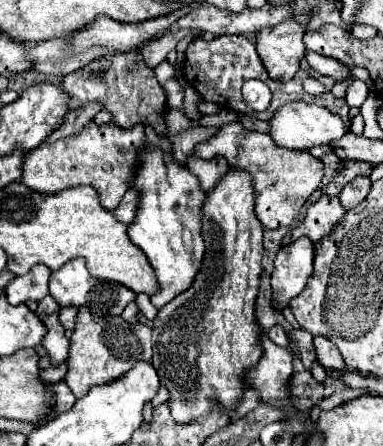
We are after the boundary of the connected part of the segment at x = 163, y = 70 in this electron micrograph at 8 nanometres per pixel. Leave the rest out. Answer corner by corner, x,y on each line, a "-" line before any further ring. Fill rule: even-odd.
160,63
156,69
154,69
154,73
156,73
156,77
158,77
158,81
160,81
160,85
164,85
170,77
181,77
181,74
176,69
176,67
172,67
170,63

